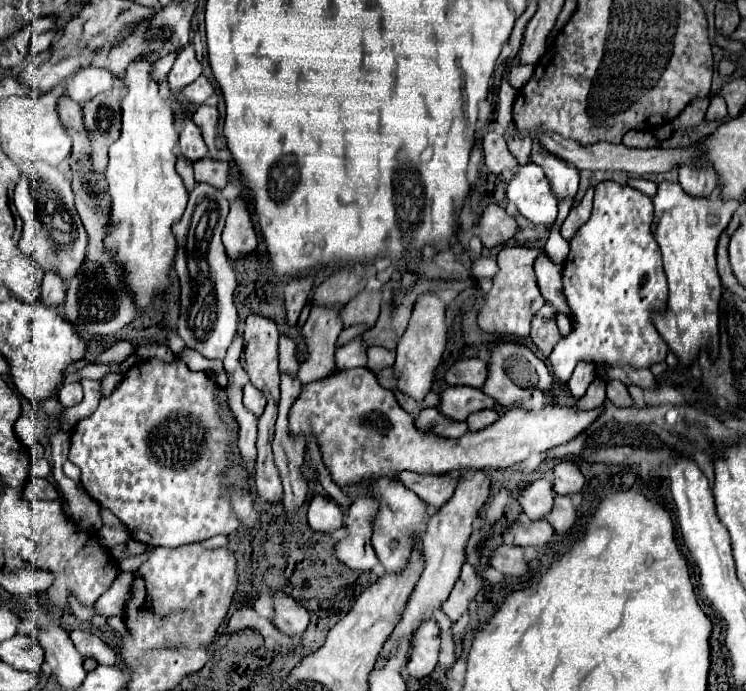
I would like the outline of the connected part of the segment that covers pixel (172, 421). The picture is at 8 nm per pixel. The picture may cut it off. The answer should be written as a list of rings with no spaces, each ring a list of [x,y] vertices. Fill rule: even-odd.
[[[149,358],[149,360],[141,360],[135,368],[131,368],[123,376],[123,382],[117,386],[117,390],[109,398],[103,398],[99,402],[99,408],[89,418],[83,418],[81,422],[75,424],[73,434],[71,434],[69,460],[81,468],[81,484],[87,490],[87,494],[93,500],[97,500],[101,506],[109,508],[129,528],[131,536],[135,540],[147,544],[147,546],[177,548],[177,546],[201,542],[205,538],[213,538],[217,534],[229,536],[229,534],[235,532],[235,528],[239,524],[239,520],[237,520],[235,512],[231,510],[231,506],[227,504],[225,496],[221,496],[219,476],[223,474],[223,464],[227,464],[227,432],[225,432],[223,424],[219,424],[219,416],[215,412],[215,398],[213,398],[213,392],[211,392],[211,380],[207,380],[207,376],[203,372],[189,370],[189,366],[183,360],[175,360],[175,362],[167,364],[163,360]]]

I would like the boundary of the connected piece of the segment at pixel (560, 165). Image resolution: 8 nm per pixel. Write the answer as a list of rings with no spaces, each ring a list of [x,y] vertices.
[[[541,150],[541,152],[533,152],[531,160],[535,164],[539,164],[549,180],[551,192],[559,198],[559,200],[567,200],[567,198],[575,198],[577,194],[577,186],[579,186],[579,172],[575,166],[567,164],[565,160],[559,160],[557,156],[551,156],[549,152]]]

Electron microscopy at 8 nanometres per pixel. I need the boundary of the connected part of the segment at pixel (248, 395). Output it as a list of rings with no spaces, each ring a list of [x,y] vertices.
[[[249,382],[249,384],[243,388],[243,404],[245,404],[245,408],[251,410],[255,416],[261,416],[263,410],[265,410],[267,400],[265,400],[263,394],[259,394],[259,390]]]

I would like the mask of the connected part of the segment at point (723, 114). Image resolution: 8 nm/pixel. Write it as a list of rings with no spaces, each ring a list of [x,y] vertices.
[[[717,96],[709,104],[705,120],[723,120],[723,118],[727,118],[727,104],[725,104],[725,100],[721,96]]]

